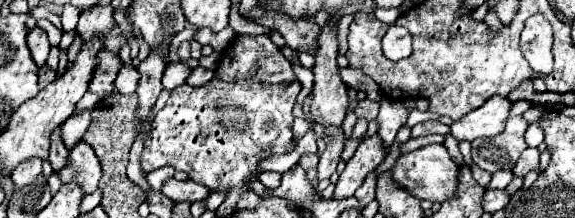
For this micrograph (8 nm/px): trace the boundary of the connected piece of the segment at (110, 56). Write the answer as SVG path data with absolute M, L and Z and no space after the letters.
M105 50L101 52L101 68L97 68L97 76L89 82L89 90L103 96L113 90L113 82L121 70L121 60L117 54Z

